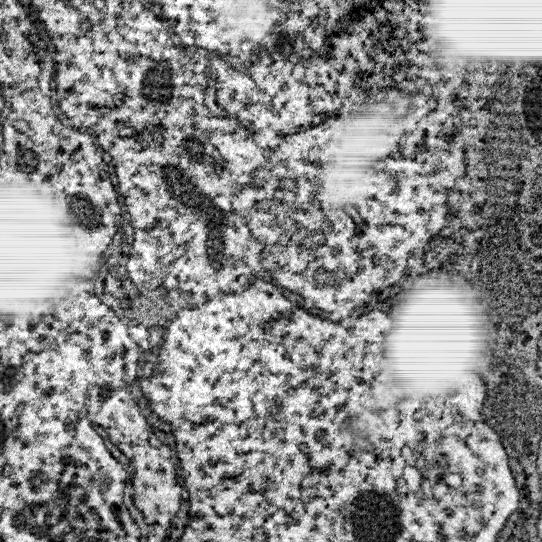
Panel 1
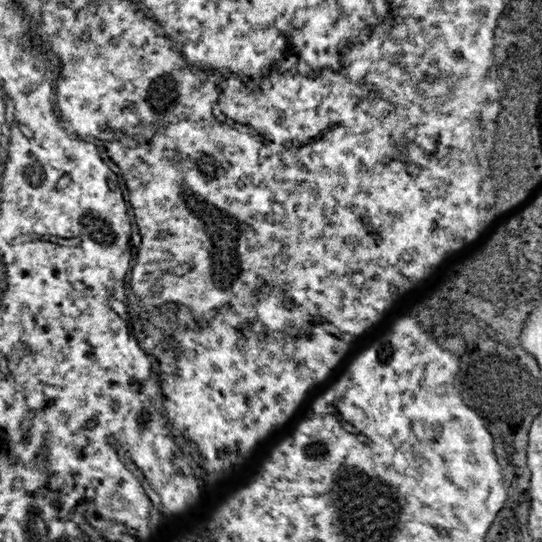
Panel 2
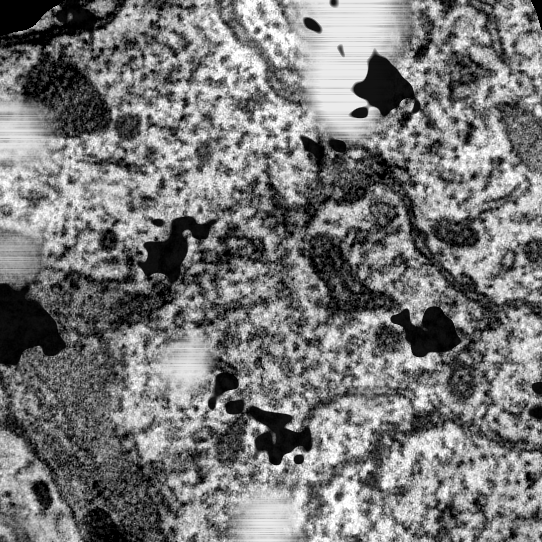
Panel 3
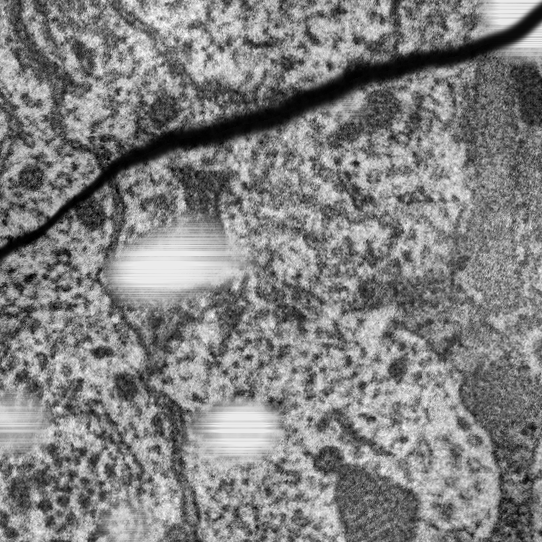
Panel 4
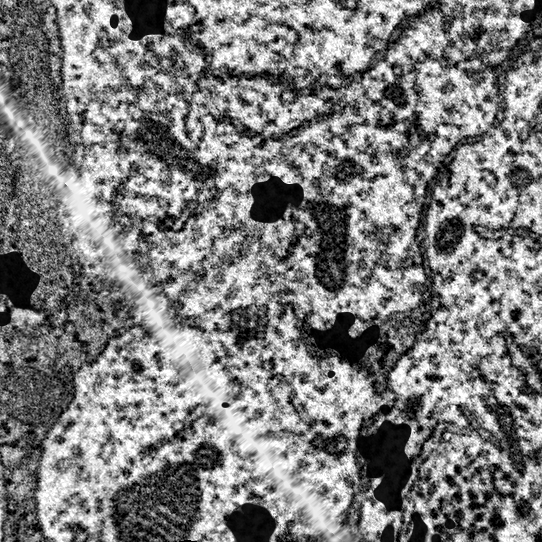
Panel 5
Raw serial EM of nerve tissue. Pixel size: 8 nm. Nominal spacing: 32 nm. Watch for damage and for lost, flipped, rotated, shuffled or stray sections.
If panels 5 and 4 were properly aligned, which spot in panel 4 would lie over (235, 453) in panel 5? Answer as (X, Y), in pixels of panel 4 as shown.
(300, 457)

